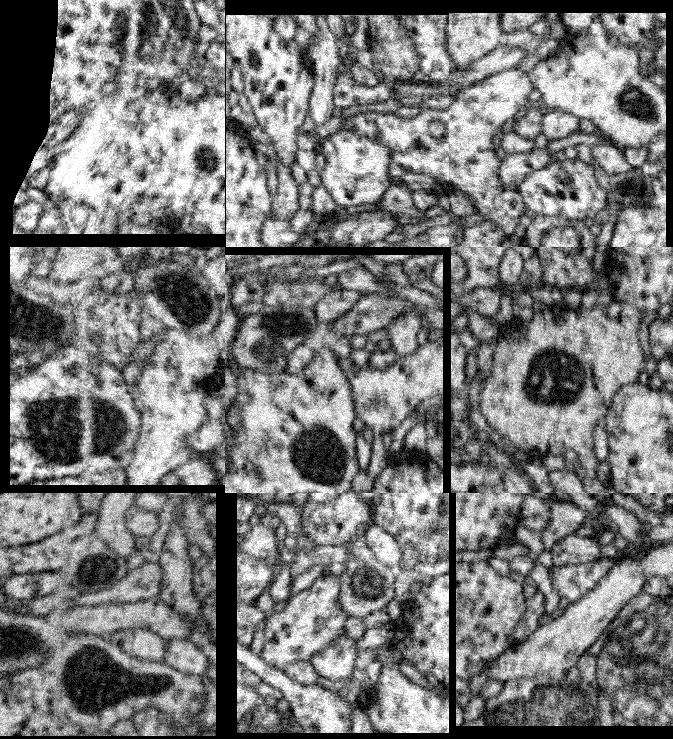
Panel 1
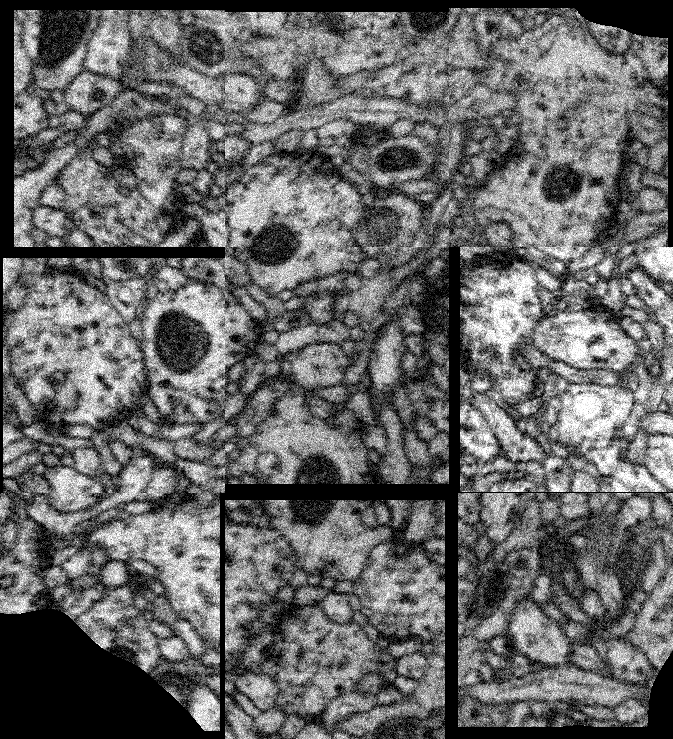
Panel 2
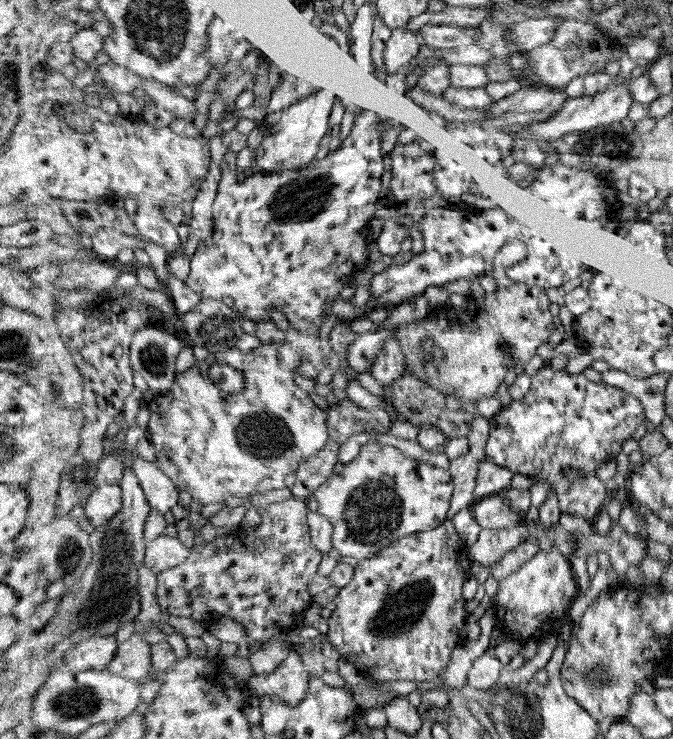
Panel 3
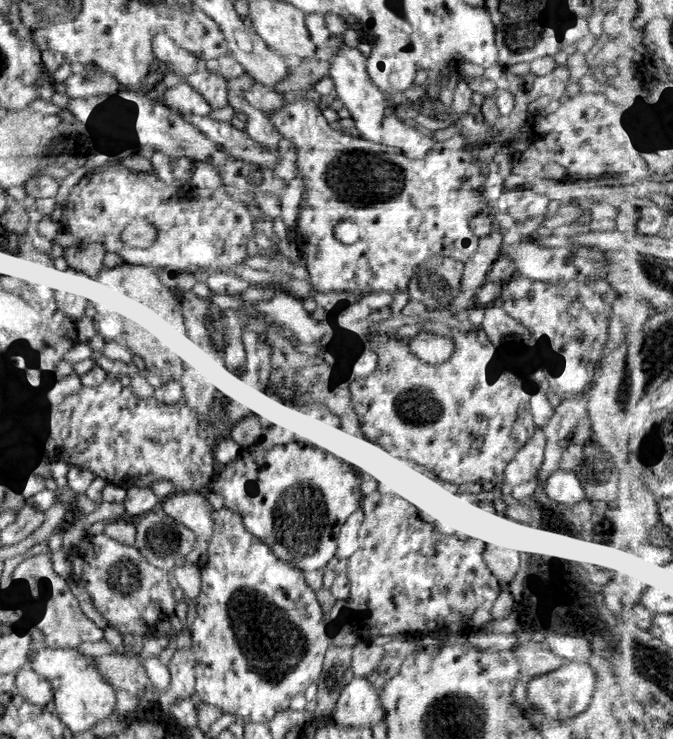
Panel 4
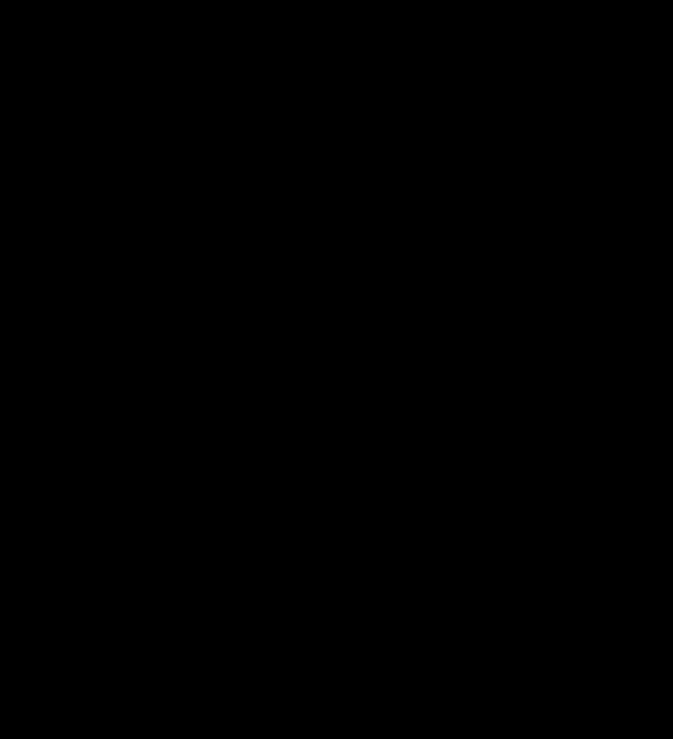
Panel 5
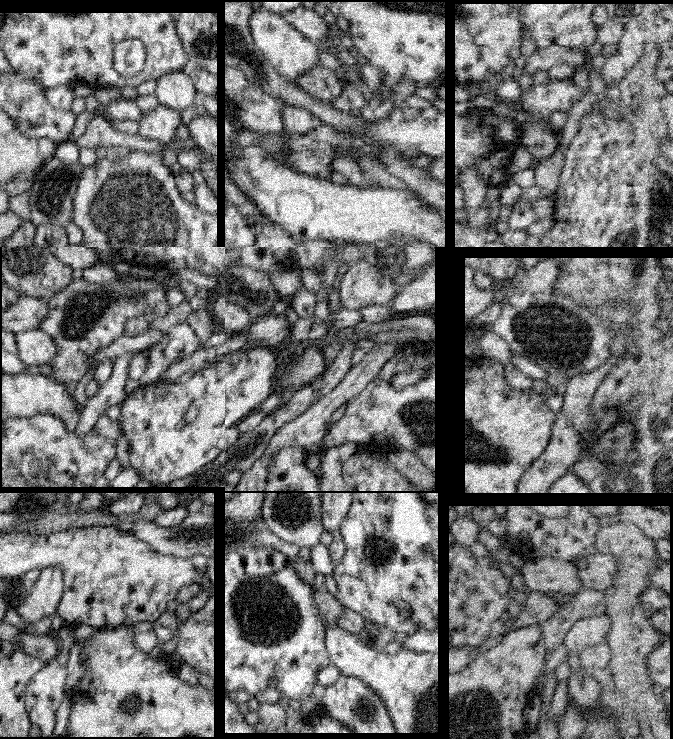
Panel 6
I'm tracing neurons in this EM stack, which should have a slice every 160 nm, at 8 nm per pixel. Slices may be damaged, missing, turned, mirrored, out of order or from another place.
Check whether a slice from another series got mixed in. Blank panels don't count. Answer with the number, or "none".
none

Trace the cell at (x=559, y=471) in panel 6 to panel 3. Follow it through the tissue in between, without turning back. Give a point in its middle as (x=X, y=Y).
(x=162, y=492)

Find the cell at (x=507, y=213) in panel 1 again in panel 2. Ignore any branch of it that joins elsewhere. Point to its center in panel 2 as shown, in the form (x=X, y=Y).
(x=592, y=414)

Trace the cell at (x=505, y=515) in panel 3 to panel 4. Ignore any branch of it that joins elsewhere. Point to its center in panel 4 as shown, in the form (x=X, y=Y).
(x=192, y=511)

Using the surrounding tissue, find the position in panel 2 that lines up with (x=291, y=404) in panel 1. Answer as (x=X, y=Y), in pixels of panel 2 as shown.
(x=321, y=236)

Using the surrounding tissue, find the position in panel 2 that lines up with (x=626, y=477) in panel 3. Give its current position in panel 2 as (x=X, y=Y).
(x=131, y=586)

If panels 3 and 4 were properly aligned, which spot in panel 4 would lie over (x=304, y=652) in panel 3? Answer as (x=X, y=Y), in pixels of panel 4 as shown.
(x=343, y=668)

